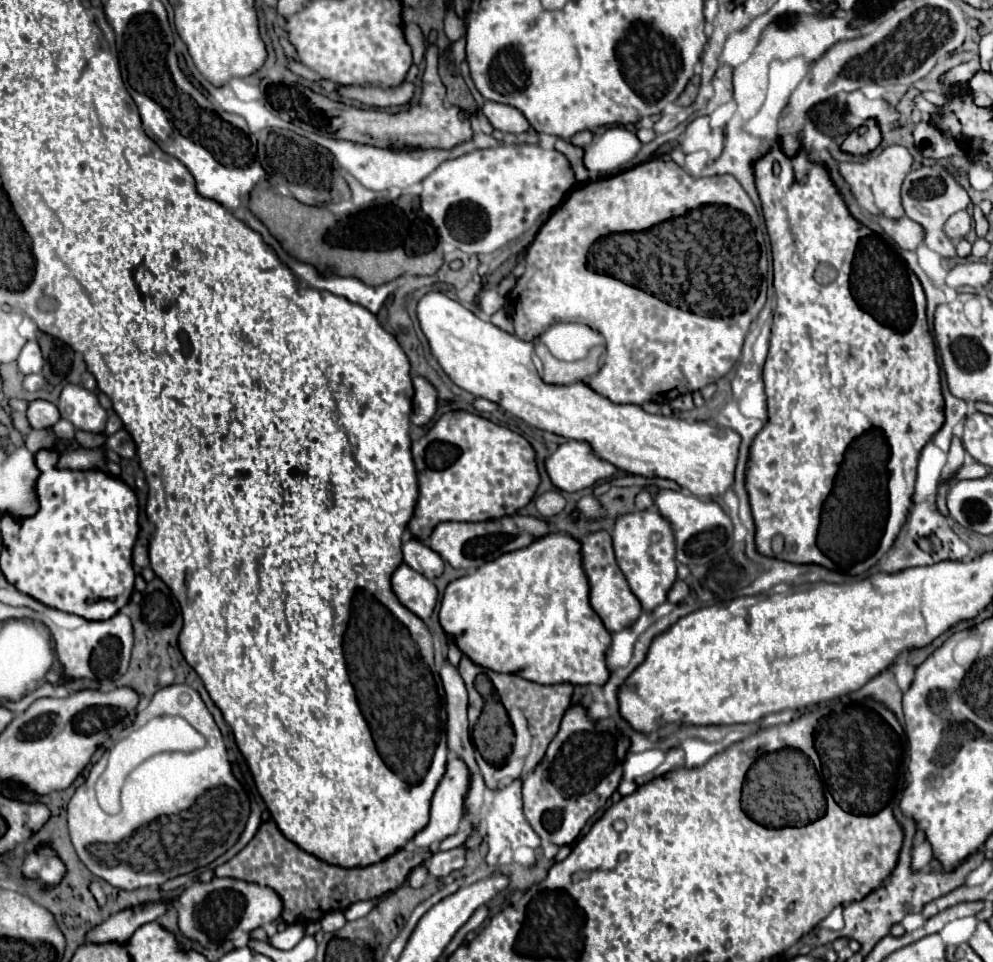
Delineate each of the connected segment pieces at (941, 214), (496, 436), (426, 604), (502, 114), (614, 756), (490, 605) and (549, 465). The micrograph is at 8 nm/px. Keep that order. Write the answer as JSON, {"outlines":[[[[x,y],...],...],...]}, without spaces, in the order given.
{"outlines":[[[[932,165],[932,167],[920,167],[908,173],[904,185],[902,185],[902,205],[906,211],[906,217],[918,221],[924,229],[926,229],[926,245],[928,249],[936,251],[940,257],[956,257],[956,249],[954,243],[942,233],[942,225],[946,223],[946,219],[956,213],[966,209],[970,203],[968,193],[964,191],[964,187],[958,183],[956,175],[942,167],[942,165]]],[[[448,411],[444,413],[426,435],[412,443],[412,457],[418,471],[418,487],[420,497],[416,501],[414,517],[410,519],[408,527],[418,539],[426,539],[432,529],[442,521],[490,521],[514,515],[518,509],[526,507],[538,485],[540,473],[536,465],[536,451],[532,445],[518,433],[508,427],[500,427],[480,415],[472,415],[466,411]]],[[[402,563],[392,577],[392,589],[404,607],[424,621],[430,619],[438,599],[436,585],[430,579]]],[[[484,101],[482,113],[488,117],[488,121],[492,123],[494,129],[500,129],[504,133],[516,133],[518,135],[518,133],[528,131],[528,127],[530,127],[524,113],[512,105],[504,105],[504,103],[496,103],[496,101]]],[[[576,703],[566,709],[546,755],[522,781],[524,813],[530,813],[530,825],[542,841],[562,847],[578,839],[588,819],[604,807],[618,789],[628,749],[630,739],[620,731],[604,731],[596,725],[588,707]]],[[[552,531],[534,539],[524,549],[504,553],[478,567],[472,575],[452,581],[446,587],[440,607],[440,625],[446,635],[454,639],[460,651],[474,663],[498,673],[514,673],[542,685],[604,685],[610,677],[606,651],[612,637],[602,625],[602,619],[590,607],[590,585],[582,567],[580,547],[580,541],[568,531]]],[[[566,441],[546,461],[546,471],[552,483],[562,491],[580,491],[592,487],[598,479],[612,477],[618,469],[600,459],[590,443]]]]}

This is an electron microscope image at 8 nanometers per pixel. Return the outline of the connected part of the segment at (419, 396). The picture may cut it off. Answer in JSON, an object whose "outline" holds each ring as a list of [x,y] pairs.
{"outline":[[[414,377],[412,383],[414,383],[412,423],[426,425],[436,413],[436,389],[424,377]]]}

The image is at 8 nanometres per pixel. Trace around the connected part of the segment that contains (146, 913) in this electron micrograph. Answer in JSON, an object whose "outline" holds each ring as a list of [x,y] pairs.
{"outline":[[[150,903],[150,905],[120,911],[118,915],[110,917],[108,921],[104,921],[96,929],[92,929],[88,933],[88,941],[94,941],[94,943],[108,943],[108,941],[120,941],[122,943],[122,941],[128,941],[140,925],[156,921],[158,917],[164,915],[166,909],[168,907],[164,903],[156,903],[156,905]]]}

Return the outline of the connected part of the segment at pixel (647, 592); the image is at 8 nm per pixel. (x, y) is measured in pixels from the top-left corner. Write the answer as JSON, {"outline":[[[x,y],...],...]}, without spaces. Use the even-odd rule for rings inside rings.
{"outline":[[[634,511],[624,517],[616,519],[614,525],[614,553],[618,567],[622,569],[624,577],[630,583],[632,593],[638,597],[646,613],[652,613],[658,605],[666,603],[666,595],[674,581],[678,579],[676,575],[676,543],[674,543],[674,531],[668,519],[664,519],[658,511]],[[652,533],[660,533],[660,541],[652,541]]]}

